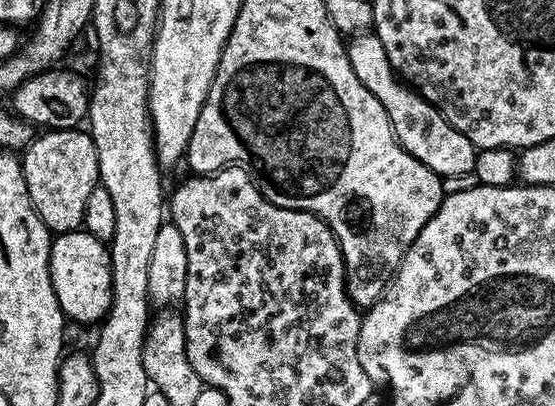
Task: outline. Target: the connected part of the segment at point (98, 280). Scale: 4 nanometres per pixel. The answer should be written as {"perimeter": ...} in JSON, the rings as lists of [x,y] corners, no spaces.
{"perimeter":[[[86,229],[59,234],[50,243],[50,275],[56,300],[67,319],[101,323],[112,304],[112,272],[107,243],[96,240]]]}

